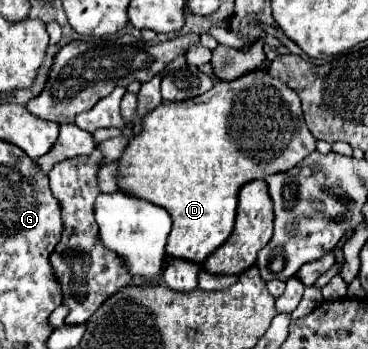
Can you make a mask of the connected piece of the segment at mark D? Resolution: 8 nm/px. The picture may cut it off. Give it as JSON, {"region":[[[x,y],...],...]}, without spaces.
{"region":[[[254,70],[236,82],[216,82],[212,90],[192,100],[162,102],[152,110],[142,122],[142,132],[130,140],[120,156],[118,188],[166,208],[174,222],[166,244],[168,254],[202,264],[232,234],[240,188],[252,180],[294,168],[314,150],[316,138],[306,128],[300,98],[266,70]]]}

